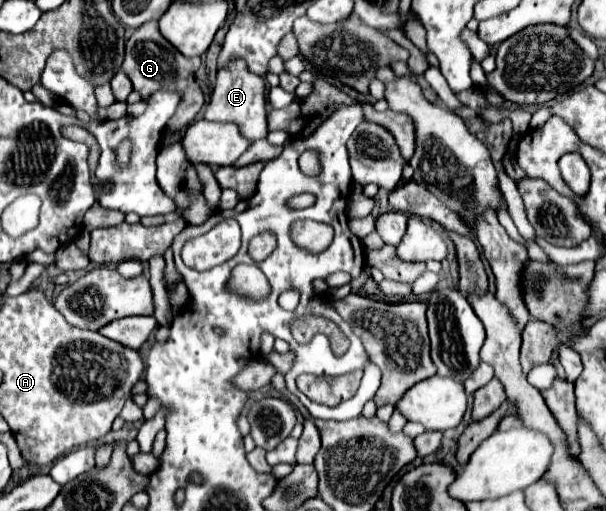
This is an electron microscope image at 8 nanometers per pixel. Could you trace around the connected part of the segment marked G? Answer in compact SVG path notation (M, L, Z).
M155 20L145 22L127 40L123 72L129 76L129 80L133 82L133 88L139 90L143 100L147 100L149 94L155 92L155 90L179 90L181 92L179 110L175 112L175 116L167 124L167 128L171 132L183 132L193 122L193 118L197 116L201 106L205 104L203 92L201 92L201 88L199 88L199 84L195 82L195 76L193 76L195 74L195 60L179 54L179 50L169 40L165 40L161 36Z

